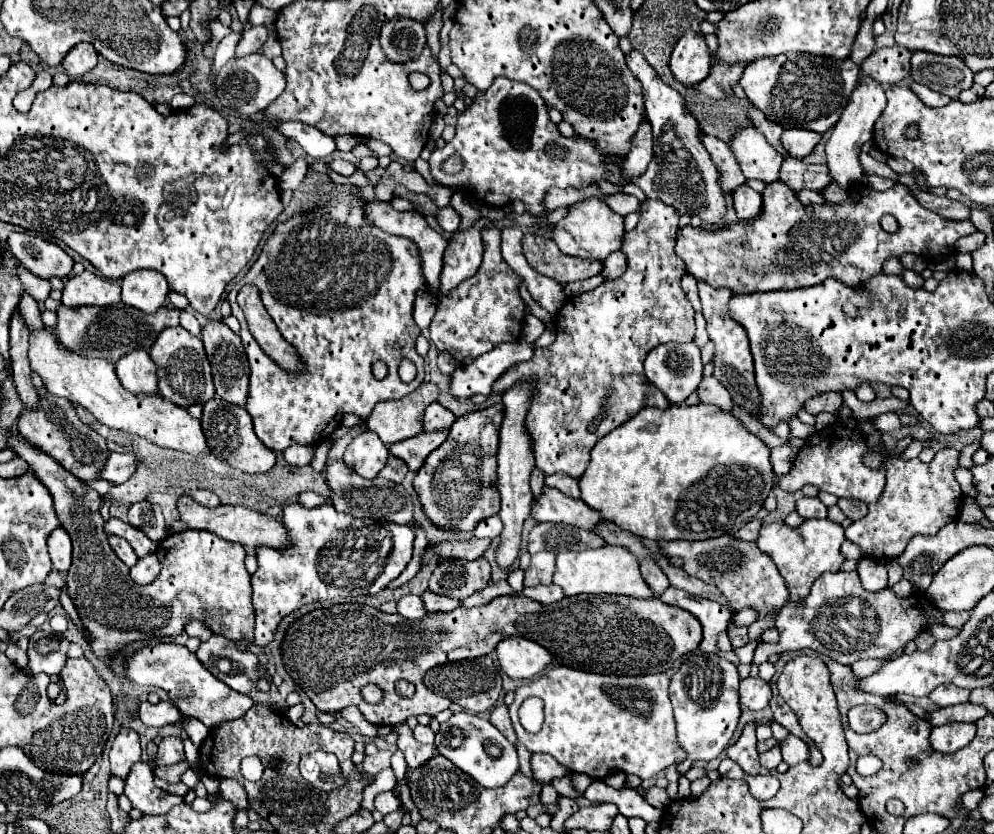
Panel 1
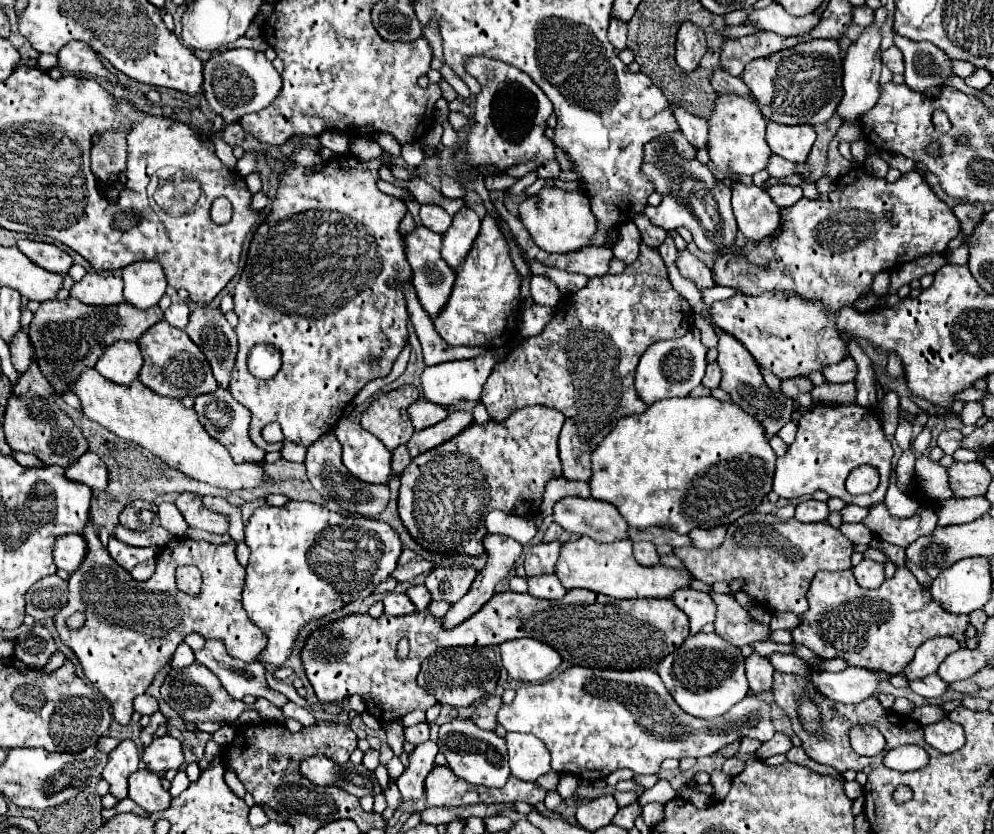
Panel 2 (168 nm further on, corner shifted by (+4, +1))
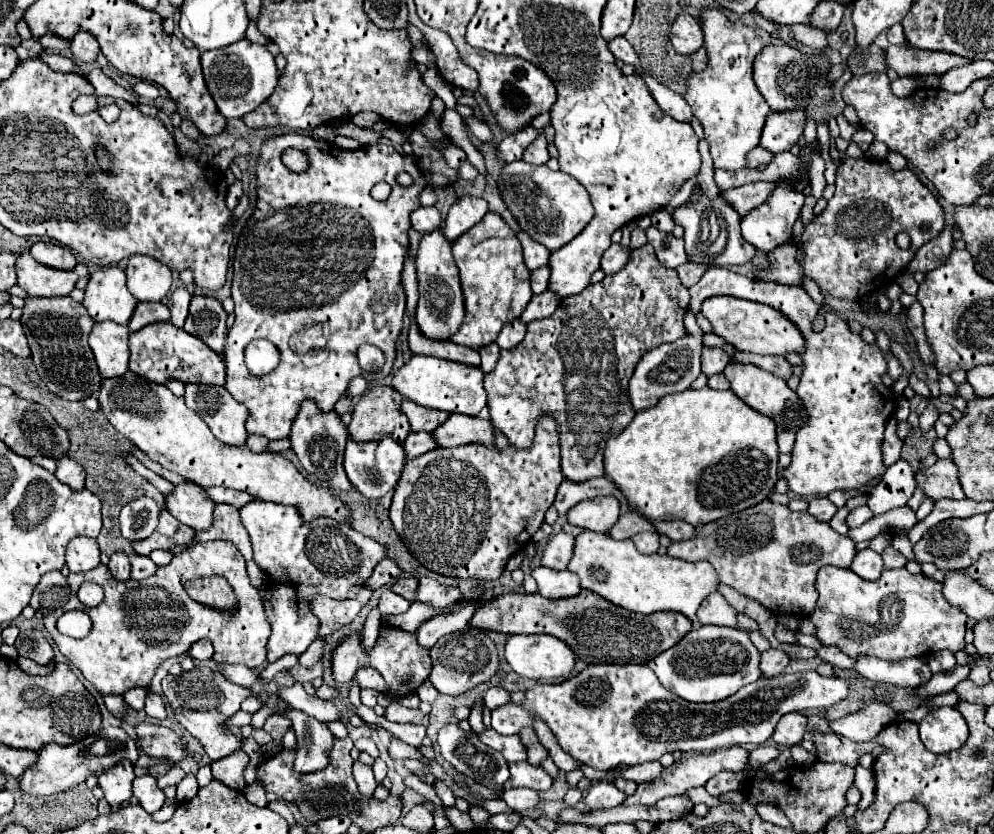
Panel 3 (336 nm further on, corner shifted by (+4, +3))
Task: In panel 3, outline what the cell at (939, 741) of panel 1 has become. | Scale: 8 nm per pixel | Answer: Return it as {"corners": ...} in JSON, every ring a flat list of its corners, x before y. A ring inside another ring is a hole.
{"corners":[[938,706,918,722,920,740,930,752,944,754,958,750,968,738,968,726,962,714,952,706]]}

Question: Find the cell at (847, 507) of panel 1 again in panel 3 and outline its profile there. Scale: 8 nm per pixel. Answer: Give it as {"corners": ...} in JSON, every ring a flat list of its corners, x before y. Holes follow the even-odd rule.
{"corners":[[860,506,860,508,856,508,856,510,852,510,852,512,848,514,848,526,850,526,850,528,862,526,862,524,868,522,872,516,874,516,874,514,870,514,870,508,868,508,868,506]]}

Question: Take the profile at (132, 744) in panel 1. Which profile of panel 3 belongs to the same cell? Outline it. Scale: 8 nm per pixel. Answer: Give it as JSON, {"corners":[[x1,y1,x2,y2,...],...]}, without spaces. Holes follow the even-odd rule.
{"corners":[[122,760,118,766,106,770,98,776,98,786,104,792,104,798,110,806,120,806,132,798,132,780,136,778,134,766,128,760]]}

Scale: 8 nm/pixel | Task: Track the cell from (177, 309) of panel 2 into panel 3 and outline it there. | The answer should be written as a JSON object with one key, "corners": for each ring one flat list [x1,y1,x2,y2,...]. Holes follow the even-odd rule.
{"corners":[[176,288,176,290,172,292,172,296,170,296,170,304,168,304,170,314,172,314,170,324,174,324,176,328,182,328,182,324,184,324,184,320,186,320,186,316,188,316,190,298,192,298,192,296,190,296,190,292,188,292,186,288]]}

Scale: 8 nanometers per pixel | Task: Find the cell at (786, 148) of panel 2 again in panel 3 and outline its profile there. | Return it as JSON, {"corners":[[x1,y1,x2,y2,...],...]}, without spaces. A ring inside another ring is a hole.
{"corners":[[804,110,770,112,762,128,760,146,772,154,790,150,804,132]]}

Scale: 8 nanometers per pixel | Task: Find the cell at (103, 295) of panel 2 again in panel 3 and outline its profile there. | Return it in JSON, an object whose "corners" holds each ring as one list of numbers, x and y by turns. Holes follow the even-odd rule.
{"corners":[[102,268,90,274,84,292,84,308,94,320,114,320,128,324,138,300,126,288,126,274,122,268]]}

